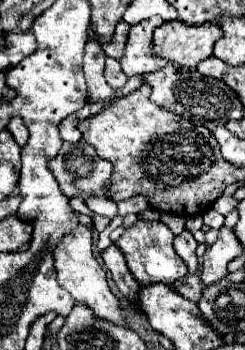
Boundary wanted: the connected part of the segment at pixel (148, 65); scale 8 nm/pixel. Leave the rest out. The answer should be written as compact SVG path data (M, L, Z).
M153 16L131 28L125 56L121 58L121 68L127 76L157 72L167 64L167 60L159 58L153 50L153 28L157 28L161 24L163 24L163 20Z

